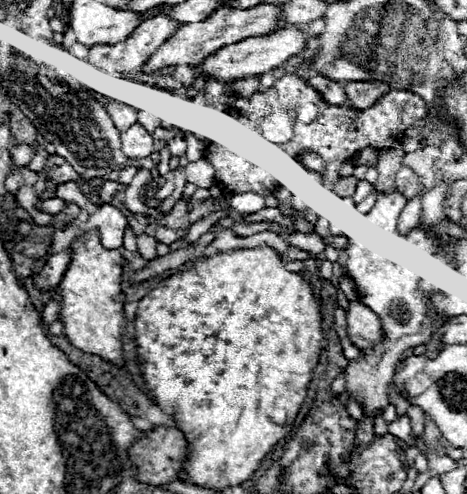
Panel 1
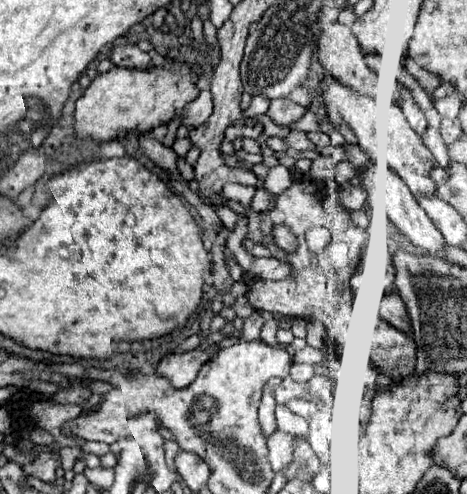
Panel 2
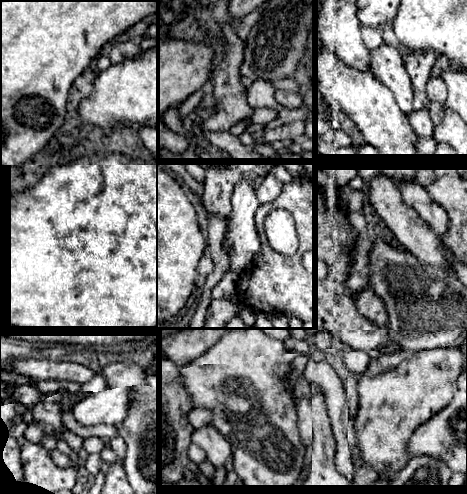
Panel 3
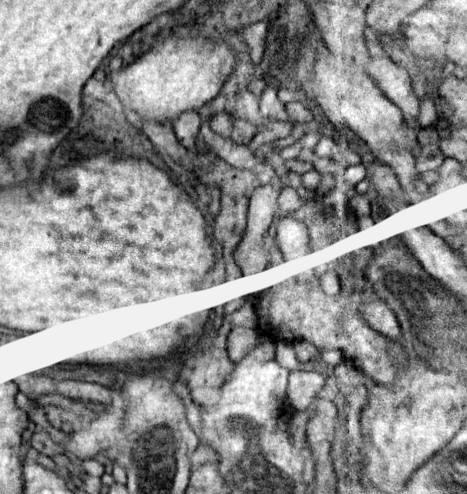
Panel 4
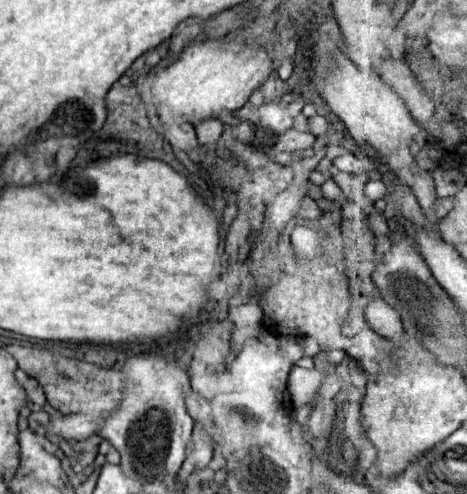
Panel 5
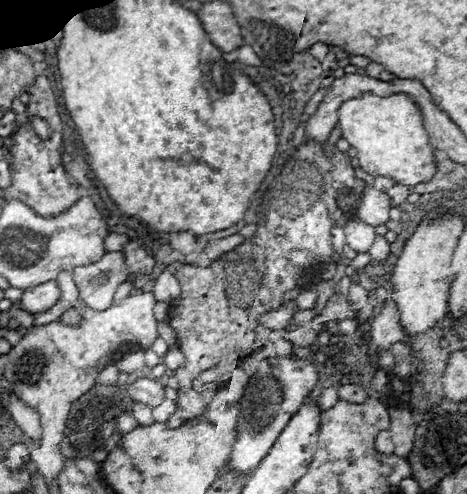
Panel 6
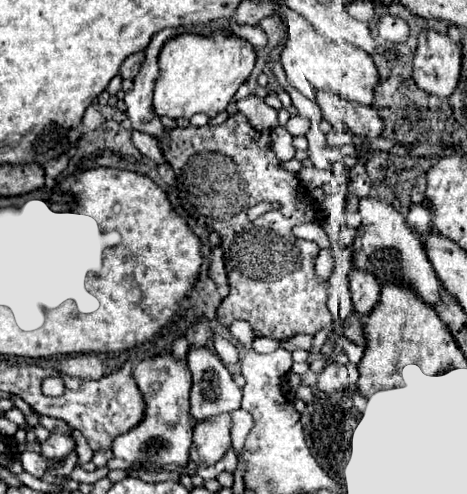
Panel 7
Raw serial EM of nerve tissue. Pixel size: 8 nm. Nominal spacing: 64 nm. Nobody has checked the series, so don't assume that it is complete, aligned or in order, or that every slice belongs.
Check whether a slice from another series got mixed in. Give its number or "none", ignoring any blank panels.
none

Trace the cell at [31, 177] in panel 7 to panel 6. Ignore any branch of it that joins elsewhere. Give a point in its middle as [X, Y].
[217, 18]

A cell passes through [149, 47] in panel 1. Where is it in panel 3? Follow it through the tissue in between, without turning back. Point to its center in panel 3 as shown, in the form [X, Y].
[340, 31]

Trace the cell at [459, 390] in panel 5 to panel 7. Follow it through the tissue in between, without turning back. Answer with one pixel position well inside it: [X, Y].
[410, 359]

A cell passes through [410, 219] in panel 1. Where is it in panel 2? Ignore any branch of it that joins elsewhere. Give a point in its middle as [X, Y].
[288, 389]

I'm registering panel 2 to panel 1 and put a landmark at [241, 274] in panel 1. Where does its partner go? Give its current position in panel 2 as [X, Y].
[186, 248]

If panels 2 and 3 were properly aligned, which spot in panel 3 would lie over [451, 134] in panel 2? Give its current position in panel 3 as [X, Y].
[442, 118]

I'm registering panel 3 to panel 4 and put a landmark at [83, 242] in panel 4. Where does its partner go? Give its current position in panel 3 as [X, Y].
[81, 236]

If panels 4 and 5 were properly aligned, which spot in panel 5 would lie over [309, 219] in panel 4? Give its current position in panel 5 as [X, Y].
[324, 230]

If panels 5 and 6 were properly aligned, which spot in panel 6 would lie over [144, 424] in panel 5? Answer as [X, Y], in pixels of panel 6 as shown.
[31, 236]

